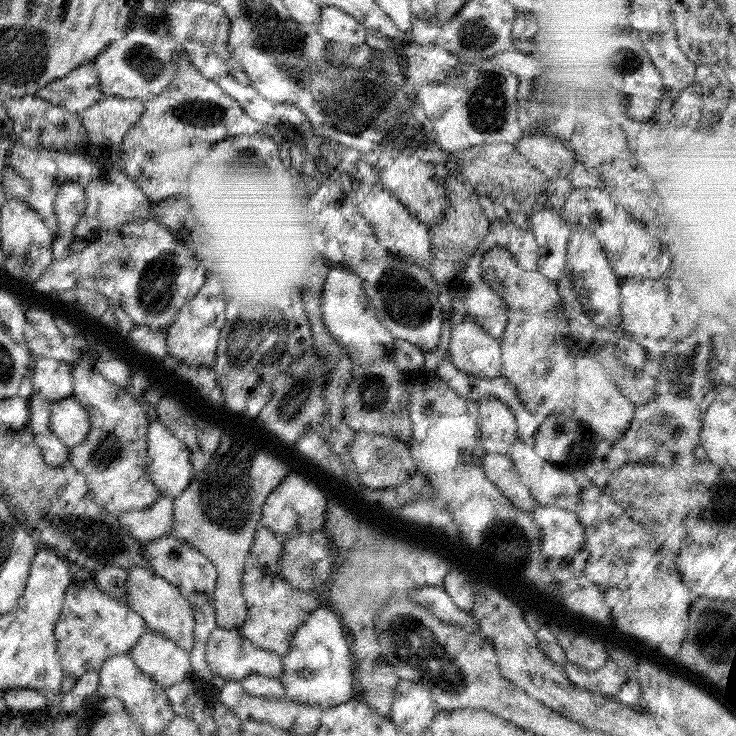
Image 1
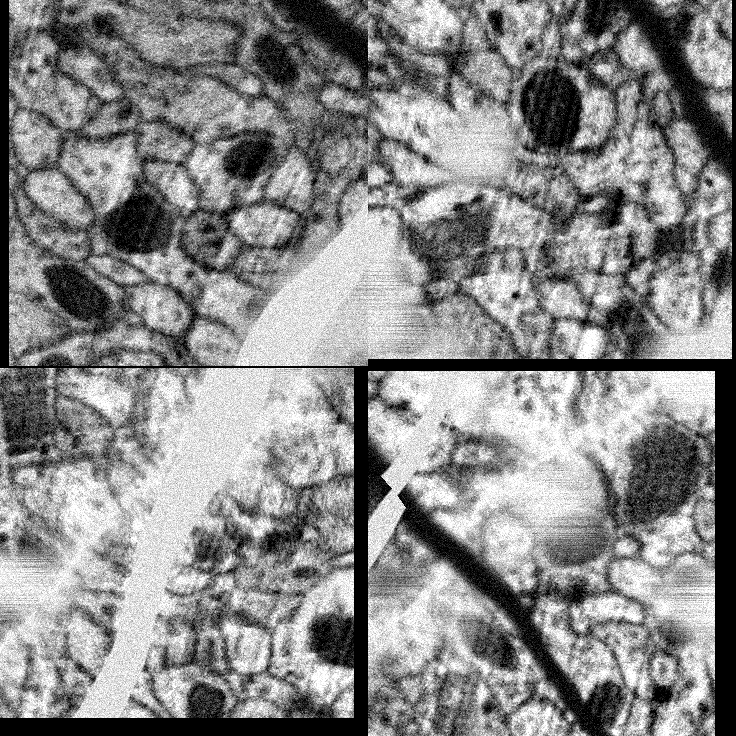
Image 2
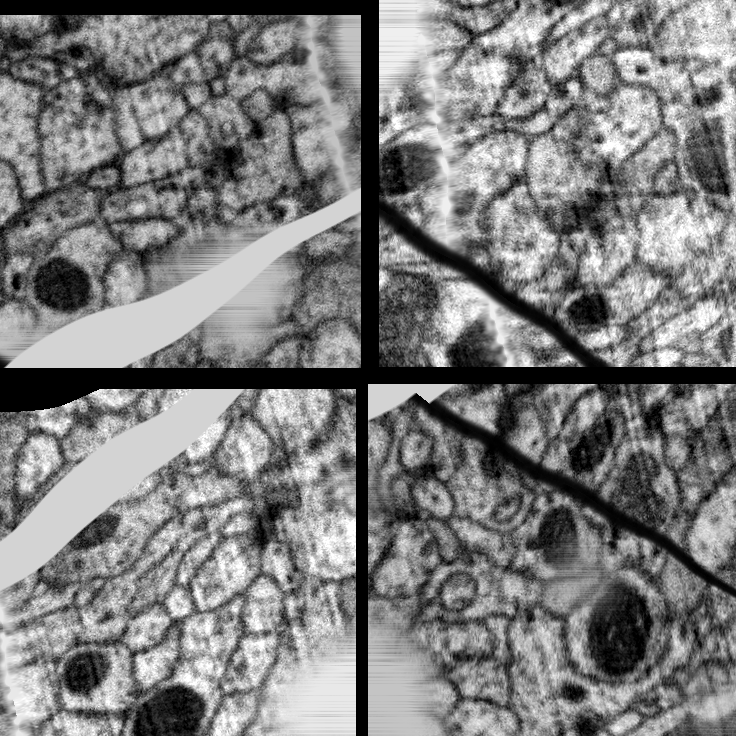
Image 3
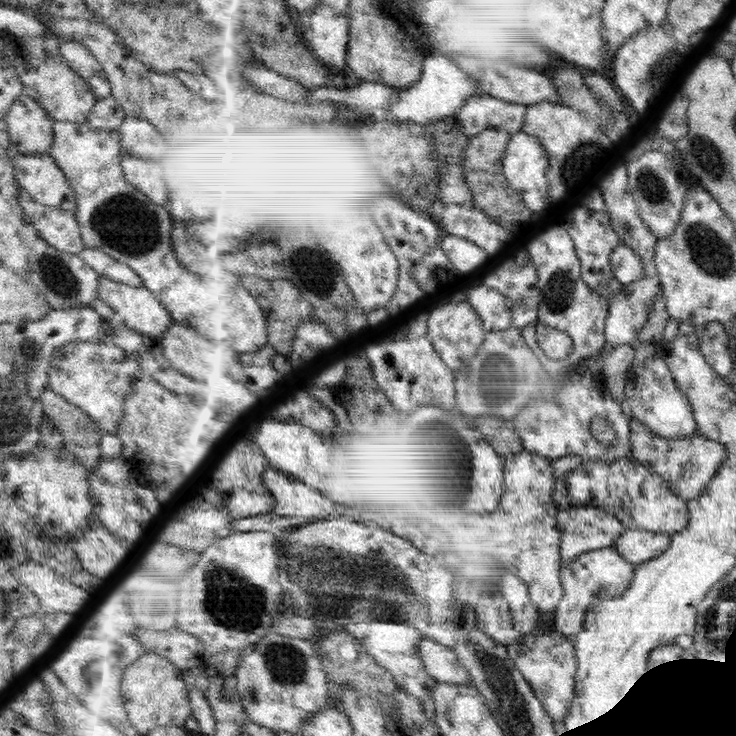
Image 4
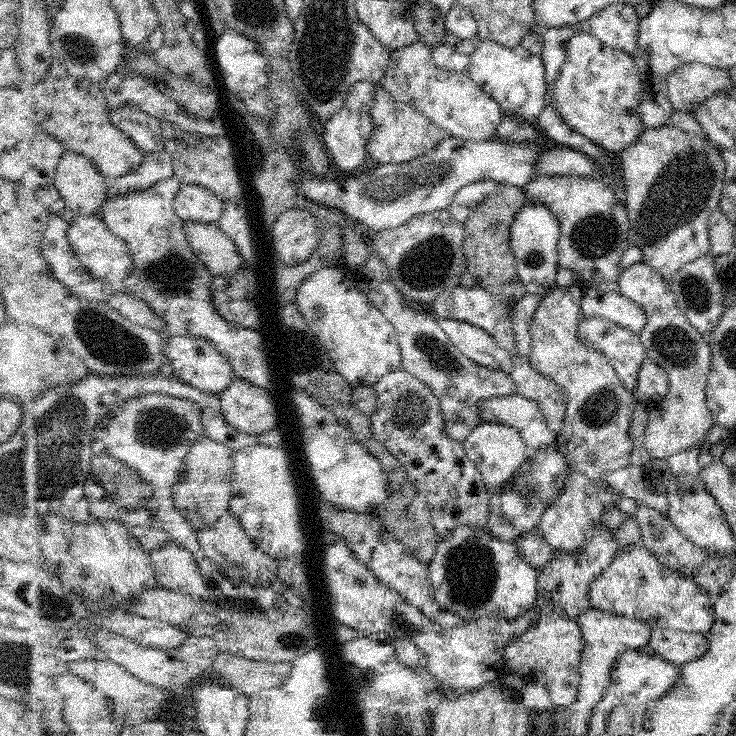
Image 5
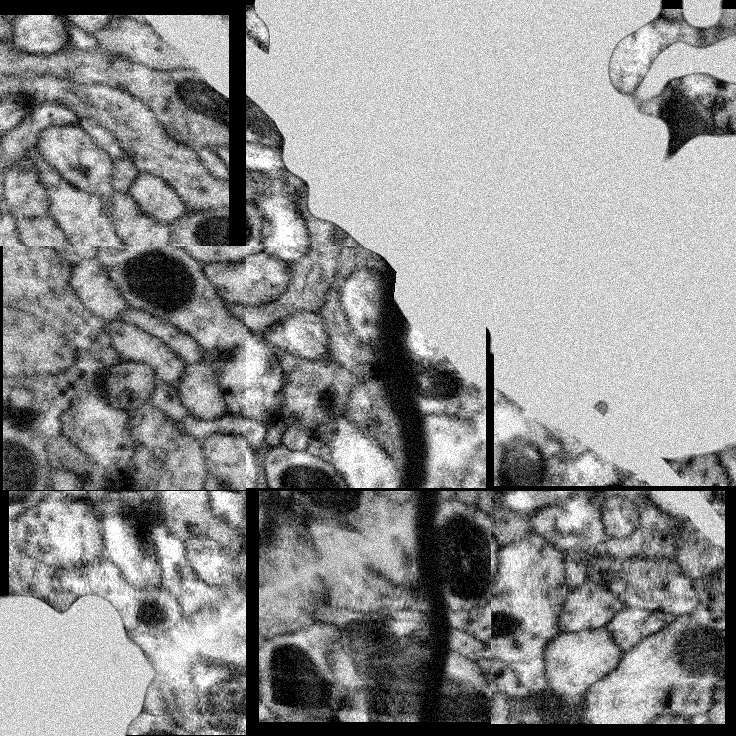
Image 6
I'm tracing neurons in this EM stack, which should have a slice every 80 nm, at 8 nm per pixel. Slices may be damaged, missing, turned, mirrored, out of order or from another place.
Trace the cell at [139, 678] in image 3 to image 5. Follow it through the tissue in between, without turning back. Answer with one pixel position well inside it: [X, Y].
[213, 245]

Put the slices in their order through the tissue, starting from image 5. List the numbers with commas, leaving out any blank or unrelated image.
5, 2, 4, 3, 6, 1

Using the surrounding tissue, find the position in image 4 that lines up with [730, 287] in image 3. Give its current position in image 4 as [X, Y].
[0, 545]

